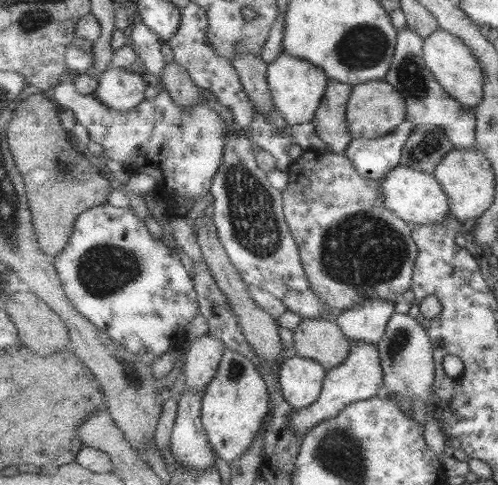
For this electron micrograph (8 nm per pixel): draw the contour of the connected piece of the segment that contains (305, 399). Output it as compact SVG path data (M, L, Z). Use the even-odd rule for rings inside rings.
M298 354L286 359L279 372L285 400L296 410L311 406L320 397L328 371L316 359Z

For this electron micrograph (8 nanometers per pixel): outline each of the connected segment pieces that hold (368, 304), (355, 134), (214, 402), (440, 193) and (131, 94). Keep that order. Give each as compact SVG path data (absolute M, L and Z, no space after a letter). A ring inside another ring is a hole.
M369 299L335 315L335 320L351 342L365 341L377 345L385 336L393 313L395 304L392 302Z
M385 80L355 85L348 105L347 122L352 139L377 139L391 135L408 117L405 97L396 86Z
M227 349L216 377L202 395L202 423L216 454L226 463L239 460L254 445L269 414L269 386L259 367L240 351Z
M396 166L385 179L381 180L381 190L385 195L386 205L398 217L410 224L428 225L445 220L451 213L448 194L433 174L414 170L411 166Z
M109 66L99 78L98 89L94 95L109 106L111 110L121 112L133 111L145 100L145 80L141 77L141 71L130 72L127 69Z

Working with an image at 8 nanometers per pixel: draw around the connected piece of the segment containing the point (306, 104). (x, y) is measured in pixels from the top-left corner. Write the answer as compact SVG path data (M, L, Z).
M281 53L275 62L268 65L268 81L275 107L282 112L282 117L288 125L297 126L313 122L317 110L320 110L330 80L320 66L289 53Z

